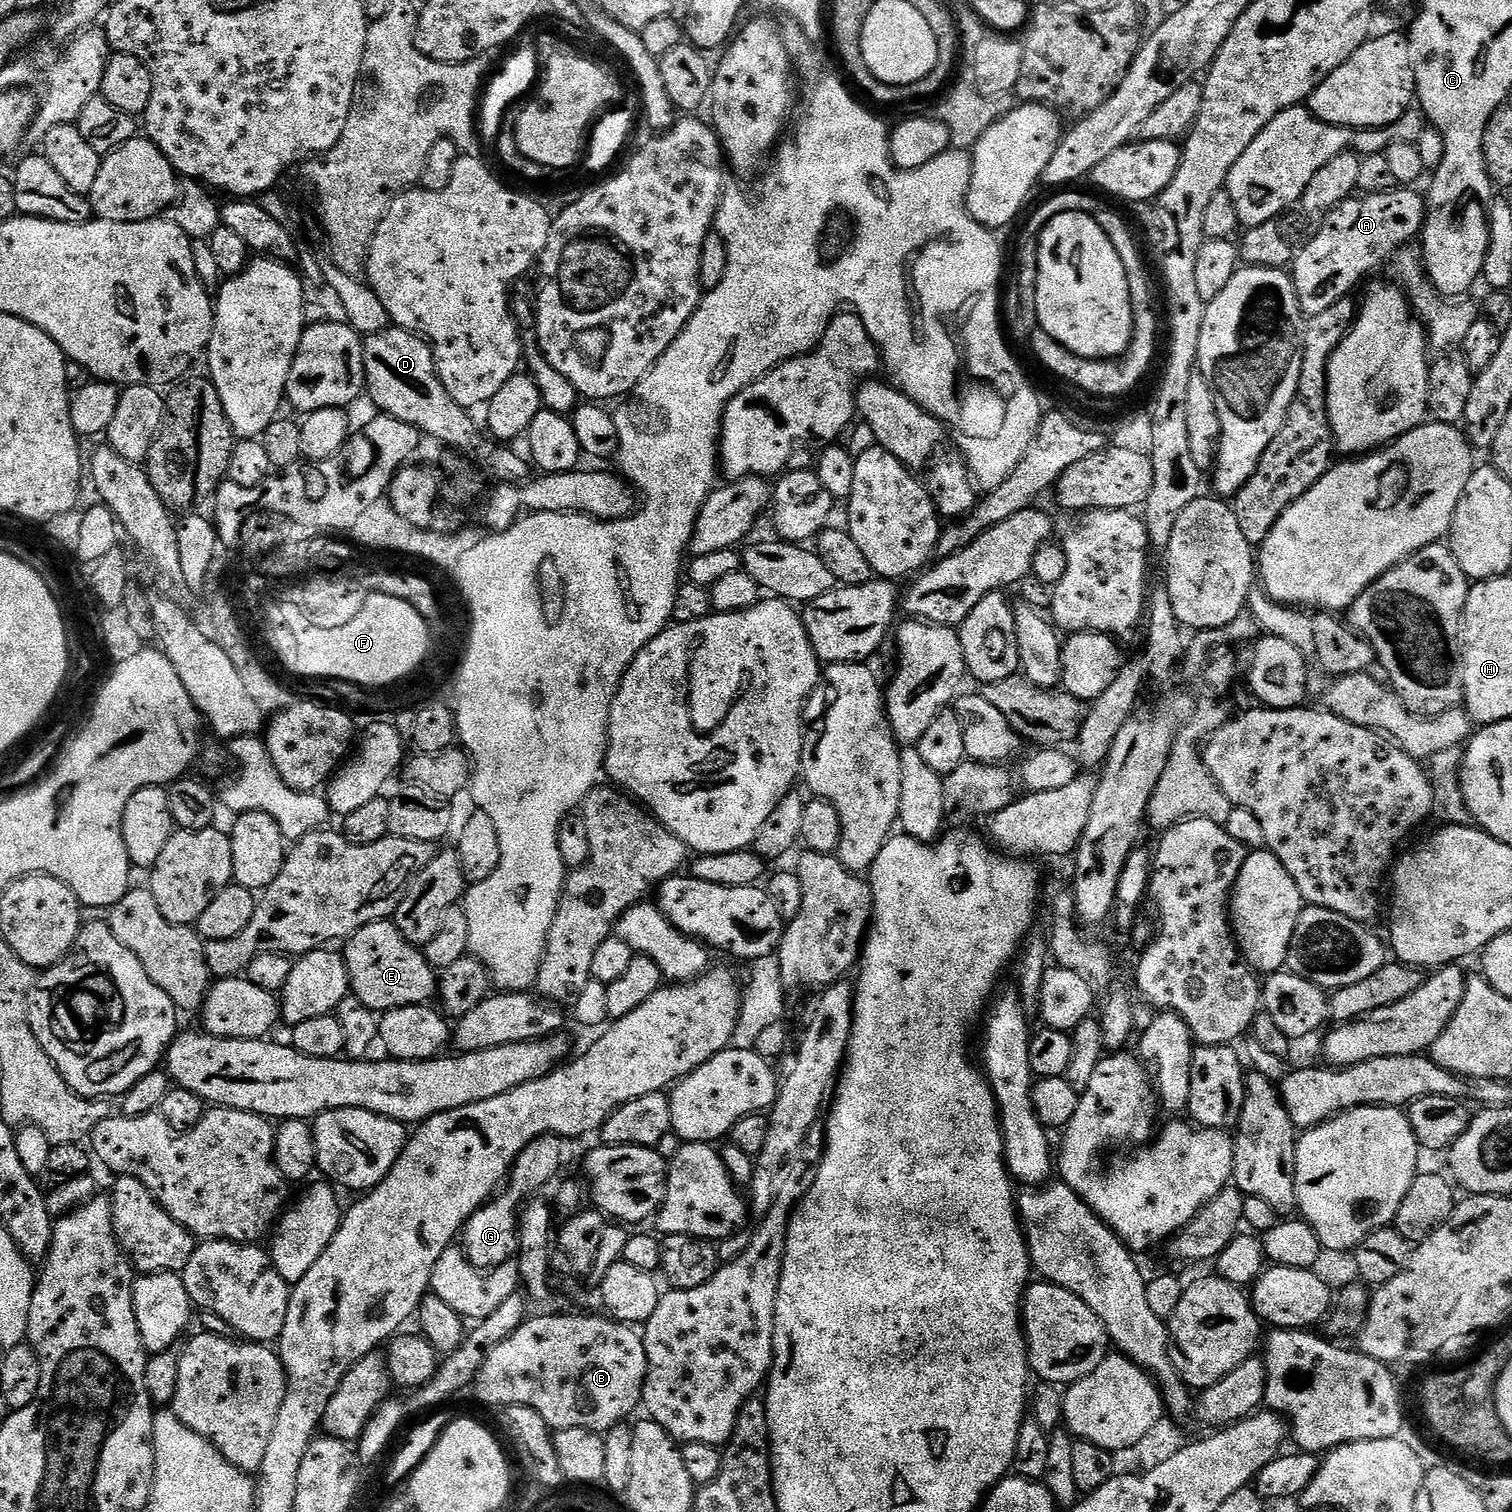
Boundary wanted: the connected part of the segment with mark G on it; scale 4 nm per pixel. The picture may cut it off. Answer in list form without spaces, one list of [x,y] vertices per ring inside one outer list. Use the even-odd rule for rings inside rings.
[[[539,1136],[534,1138],[516,1156],[502,1190],[477,1210],[467,1220],[462,1229],[462,1251],[474,1267],[496,1270],[508,1259],[517,1255],[517,1217],[529,1198],[535,1197],[539,1188],[544,1188],[556,1176],[560,1163],[564,1160],[564,1148],[559,1136]]]

